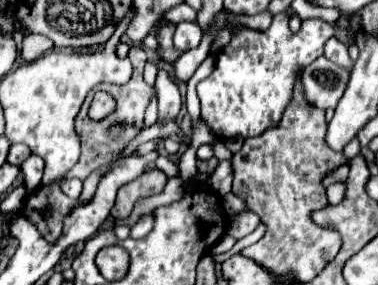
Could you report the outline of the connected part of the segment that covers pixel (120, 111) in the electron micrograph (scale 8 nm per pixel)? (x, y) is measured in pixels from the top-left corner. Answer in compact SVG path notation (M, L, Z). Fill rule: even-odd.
M134 44L134 46L130 48L130 52L128 52L128 58L130 58L130 62L132 62L132 66L134 66L134 74L132 74L132 78L128 80L128 84L122 84L122 86L100 84L91 90L85 98L84 104L82 104L78 116L76 116L76 132L78 132L80 142L82 142L82 156L80 156L78 164L66 174L66 179L78 178L84 181L86 176L92 174L98 166L108 164L108 162L138 134L138 130L142 128L142 124L144 124L144 110L146 110L150 98L154 96L154 88L148 86L148 84L144 82L144 78L142 78L144 64L146 64L146 54L144 54L144 50L142 50L138 44ZM97 90L104 90L112 94L112 96L116 96L116 102L118 102L116 112L114 112L112 116L108 116L106 120L102 120L102 122L94 122L94 120L88 118L88 104L90 104L90 100L92 100L92 96L94 96Z

